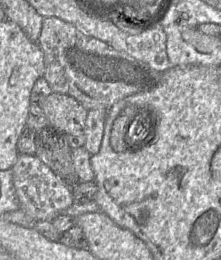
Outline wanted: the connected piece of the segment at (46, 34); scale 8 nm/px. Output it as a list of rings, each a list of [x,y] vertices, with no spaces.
[[[45,17],[38,40],[44,56],[44,78],[53,92],[75,98],[86,110],[99,109],[107,112],[117,101],[130,95],[148,91],[161,79],[163,72],[152,69],[125,52],[114,50],[105,42],[88,36],[71,23],[57,17]]]

